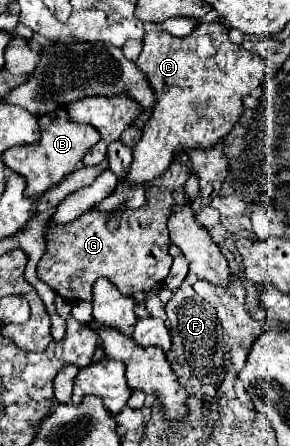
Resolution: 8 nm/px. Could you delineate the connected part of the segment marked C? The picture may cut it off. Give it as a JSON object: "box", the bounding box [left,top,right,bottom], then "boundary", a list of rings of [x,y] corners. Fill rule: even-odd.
{"box":[124,22,266,184],"boundary":[[[218,22],[200,24],[186,38],[172,36],[164,30],[146,34],[144,50],[142,50],[140,58],[136,60],[136,66],[146,74],[146,78],[154,90],[156,104],[154,104],[152,118],[144,124],[142,140],[134,146],[134,160],[130,164],[128,176],[124,178],[124,182],[130,182],[130,184],[146,184],[146,182],[158,178],[170,166],[174,156],[178,152],[182,152],[182,148],[210,148],[216,142],[220,142],[226,136],[226,132],[230,132],[230,128],[238,122],[238,116],[244,112],[242,96],[250,94],[254,88],[262,86],[262,82],[266,80],[266,62],[256,52],[248,52],[242,46],[234,44],[228,38],[228,28]],[[200,36],[210,36],[214,50],[216,50],[216,54],[208,56],[206,60],[198,58],[198,54],[196,54],[196,38],[200,38]]]}

